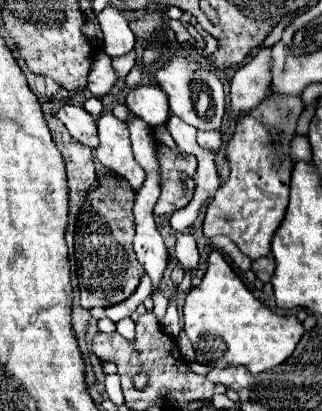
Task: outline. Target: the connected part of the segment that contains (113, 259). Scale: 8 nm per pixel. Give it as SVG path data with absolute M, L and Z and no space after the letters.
M104 176L98 180L98 188L88 194L80 210L76 224L76 274L82 308L86 310L96 306L108 308L130 298L144 276L144 268L136 260L132 248L134 198L136 192L124 182L124 178Z

